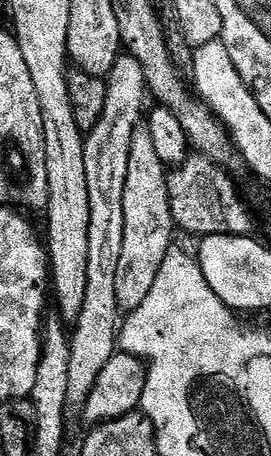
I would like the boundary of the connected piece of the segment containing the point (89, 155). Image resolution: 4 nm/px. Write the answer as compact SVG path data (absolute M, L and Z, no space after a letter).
M131 55L117 56L107 74L107 95L104 111L84 142L84 166L88 185L90 219L88 229L87 285L81 315L76 318L76 331L71 334L71 361L69 363L72 387L79 396L87 396L106 363L115 356L120 323L117 303L119 258L125 245L125 191L127 172L132 167L130 153L134 131L143 122L144 101L148 99L147 81L143 67Z

